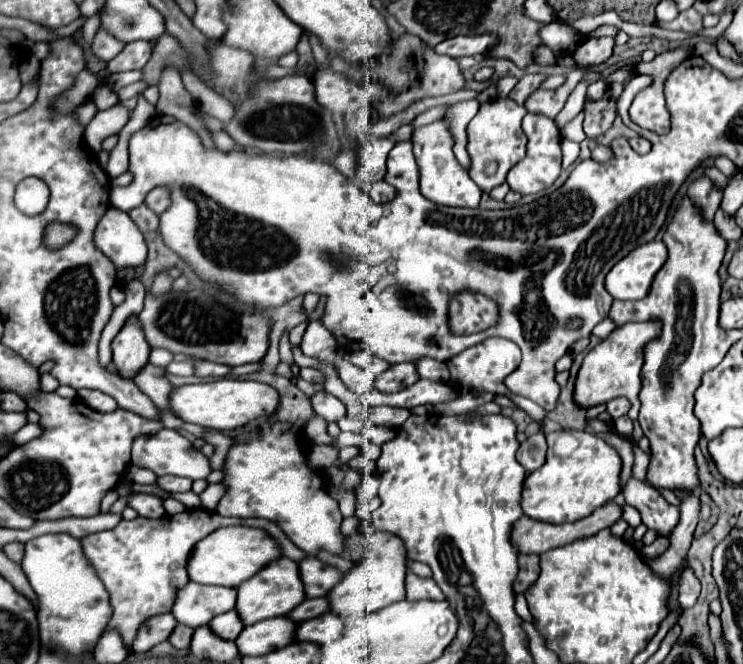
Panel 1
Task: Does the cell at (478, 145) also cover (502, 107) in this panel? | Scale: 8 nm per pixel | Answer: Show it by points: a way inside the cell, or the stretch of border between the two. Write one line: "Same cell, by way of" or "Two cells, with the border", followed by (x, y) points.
Same cell, by way of (487, 117)

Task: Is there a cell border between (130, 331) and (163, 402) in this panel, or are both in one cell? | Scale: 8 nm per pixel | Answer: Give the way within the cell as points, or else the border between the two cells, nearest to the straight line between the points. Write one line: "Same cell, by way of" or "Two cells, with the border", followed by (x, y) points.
Two cells, with the border (133, 379), (137, 375), (137, 372), (139, 372), (139, 370), (141, 370), (141, 368), (143, 368), (145, 364), (149, 363)

